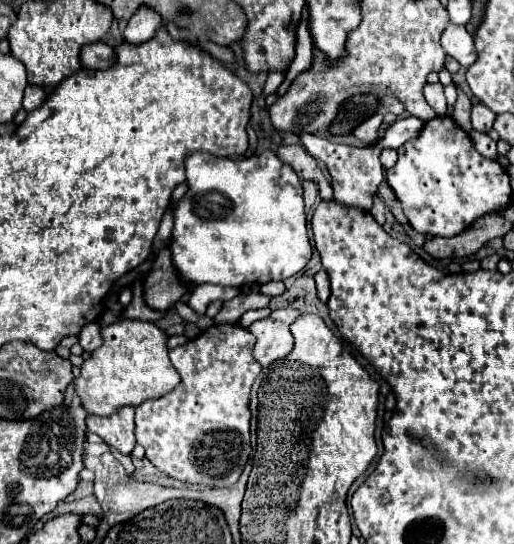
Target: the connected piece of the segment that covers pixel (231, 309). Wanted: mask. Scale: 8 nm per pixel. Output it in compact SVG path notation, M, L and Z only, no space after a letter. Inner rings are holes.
M251 292L251 294L239 294L233 300L227 300L221 308L221 312L215 316L217 324L227 324L227 322L239 322L241 316L247 310L253 308L265 308L269 306L269 296L263 296L259 292Z

